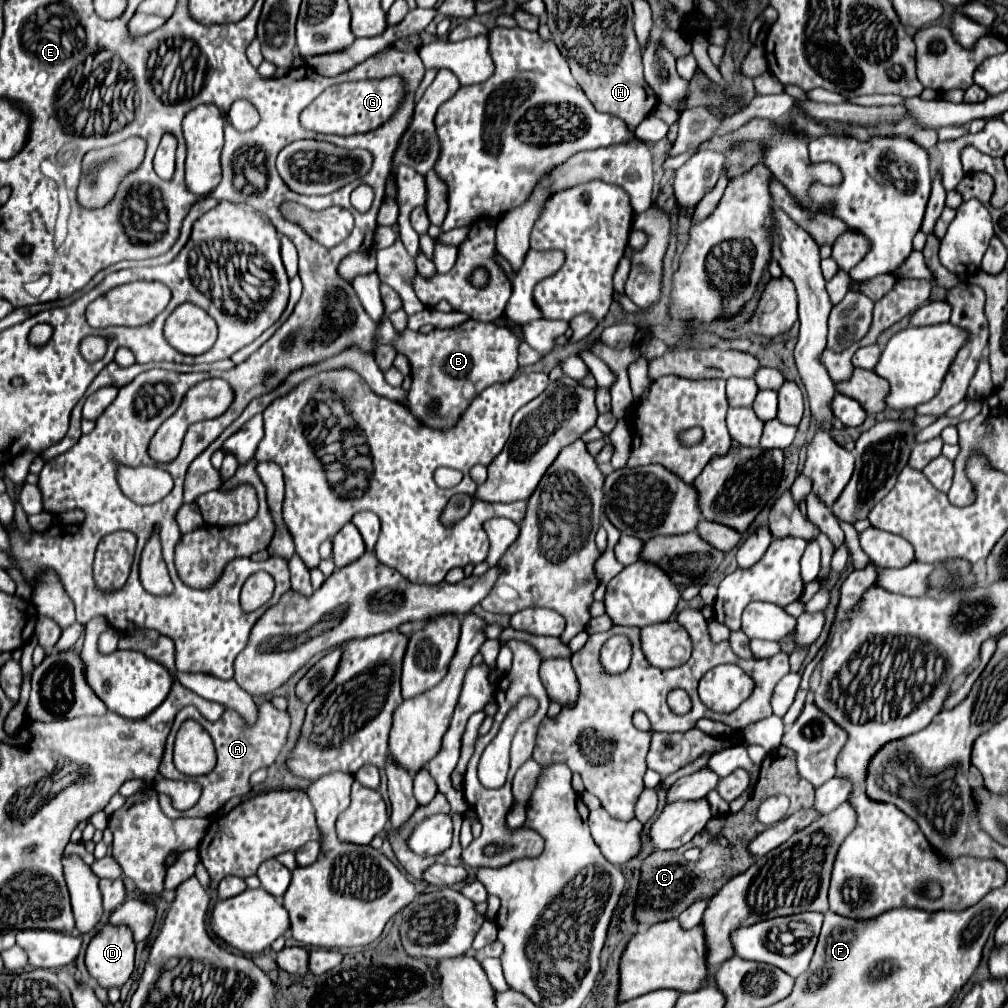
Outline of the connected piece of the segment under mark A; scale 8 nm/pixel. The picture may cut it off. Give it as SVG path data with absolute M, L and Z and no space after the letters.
M263 702L259 706L259 720L253 728L245 728L243 726L243 720L237 712L233 710L225 710L223 716L217 720L217 722L209 722L205 720L197 708L193 706L185 706L177 716L175 716L175 722L173 722L173 728L171 728L171 734L167 738L167 746L165 746L165 756L163 756L163 762L161 762L161 768L159 772L165 776L165 778L171 778L171 780L187 780L185 774L181 774L175 766L173 766L173 740L175 740L175 734L181 726L183 720L187 718L193 718L197 720L213 738L215 742L215 748L217 748L217 766L213 768L213 772L205 774L205 776L197 776L197 778L191 778L193 782L197 782L201 786L201 798L197 800L197 804L189 810L175 810L173 808L173 802L171 802L171 796L167 794L159 794L159 804L161 804L161 810L169 816L169 818L179 818L179 816L189 816L189 818L209 818L211 814L219 812L227 800L231 800L233 796L243 796L251 790L247 790L247 784L249 784L249 776L259 770L259 768L269 768L277 754L281 752L283 748L283 742L285 742L285 736L287 736L287 730L289 730L289 714L287 712L277 712L271 702Z

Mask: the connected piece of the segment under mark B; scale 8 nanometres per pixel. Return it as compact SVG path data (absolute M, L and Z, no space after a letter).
M387 316L377 322L375 344L379 344L379 340L393 344L397 352L409 358L413 384L407 394L407 404L425 426L433 428L449 428L469 406L469 400L463 396L467 382L481 392L495 382L511 380L517 372L517 346L521 342L509 328L499 328L477 320L467 320L455 328L433 330L429 334L405 330L403 336L397 336Z

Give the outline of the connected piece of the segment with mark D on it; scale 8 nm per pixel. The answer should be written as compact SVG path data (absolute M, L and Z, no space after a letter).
M103 926L85 950L85 966L103 988L121 988L133 974L135 942L129 928Z

